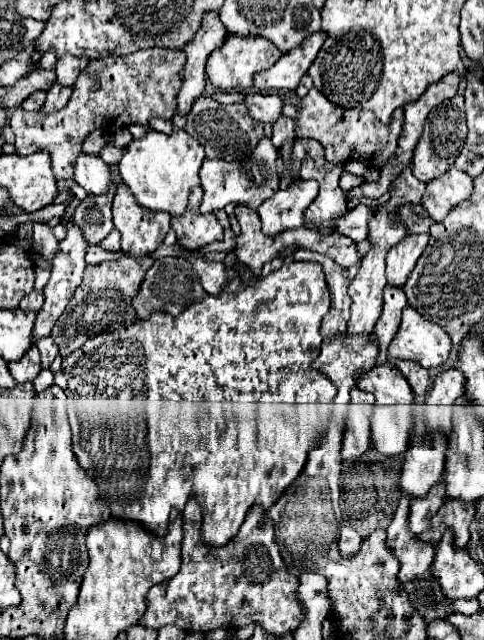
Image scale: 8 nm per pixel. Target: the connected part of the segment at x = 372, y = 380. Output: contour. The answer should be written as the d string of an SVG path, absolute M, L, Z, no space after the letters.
M390 362L370 368L358 380L358 388L364 392L372 392L376 396L376 404L412 404L414 402L414 394L412 394L412 388L408 386L408 380Z

